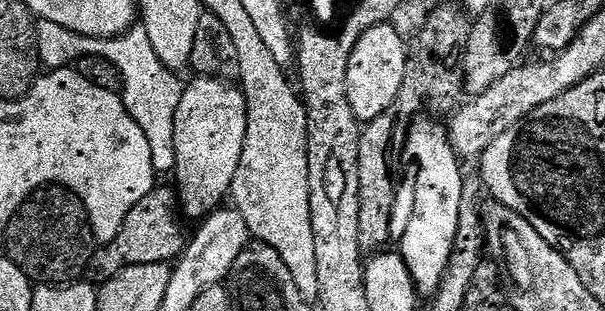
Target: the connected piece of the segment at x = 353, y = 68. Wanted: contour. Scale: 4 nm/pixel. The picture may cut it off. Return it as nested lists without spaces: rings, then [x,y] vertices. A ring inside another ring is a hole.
[[[390,23],[377,27],[369,27],[361,39],[357,39],[357,47],[353,47],[353,55],[349,55],[347,68],[347,94],[349,107],[353,107],[353,115],[360,123],[369,123],[377,119],[399,97],[402,79],[405,77],[408,42],[397,35]]]

